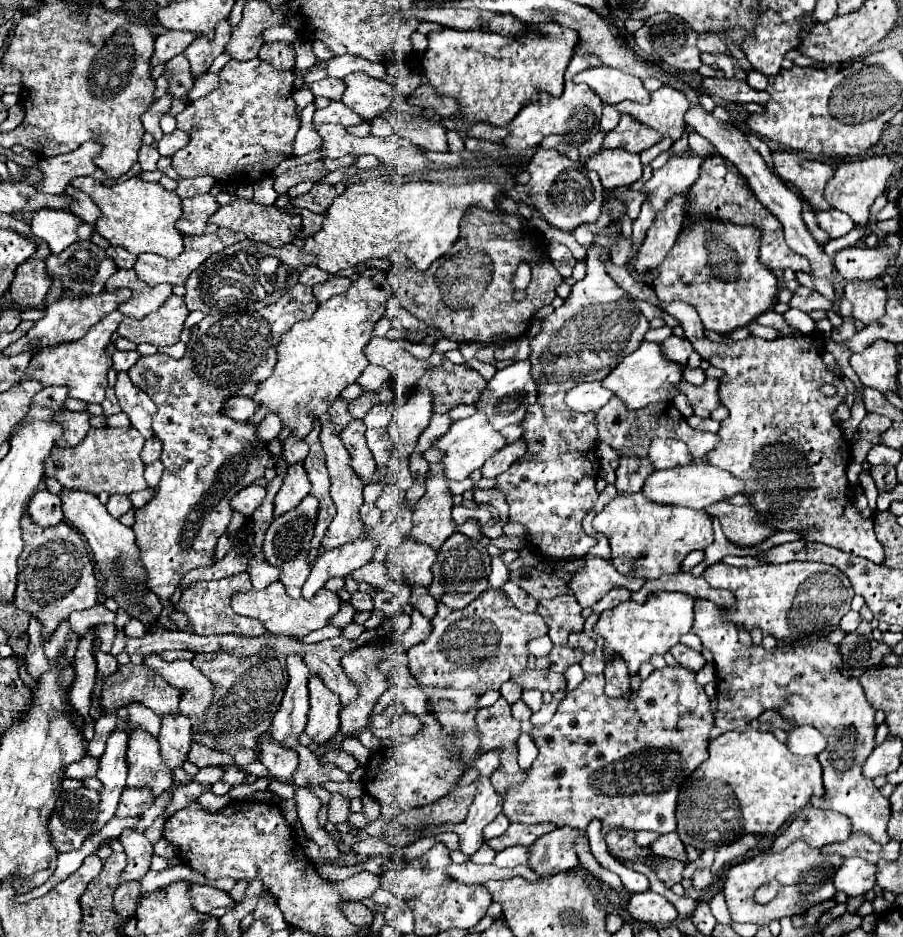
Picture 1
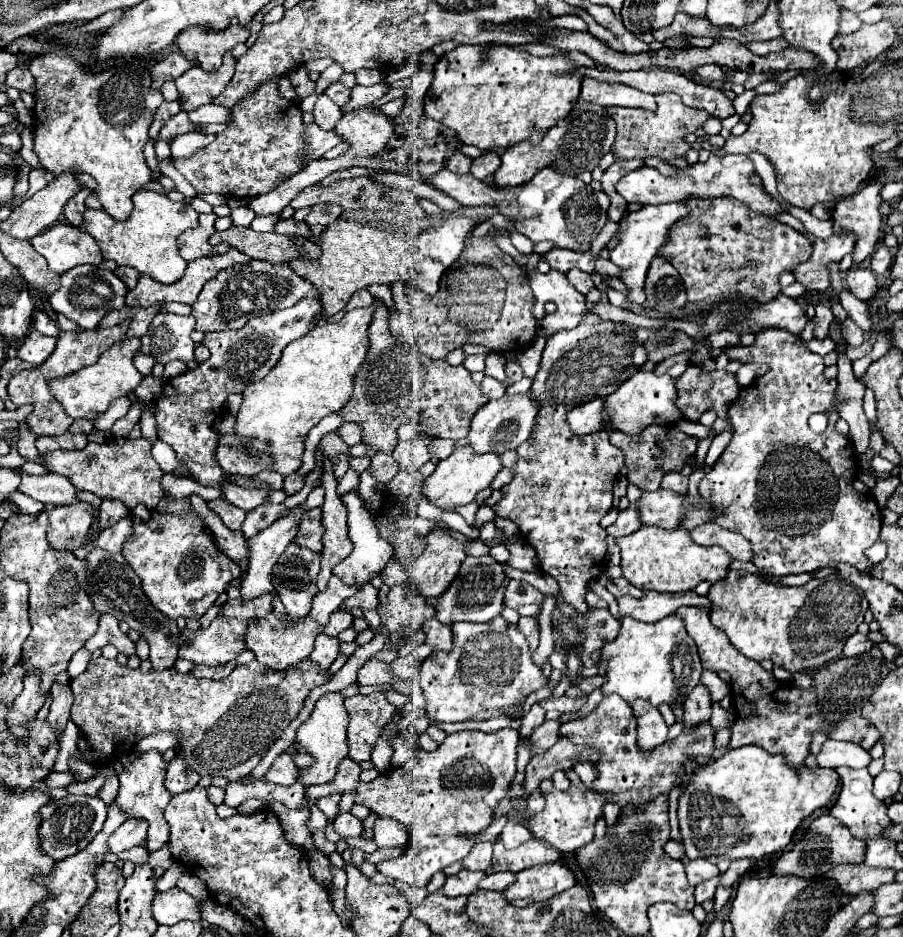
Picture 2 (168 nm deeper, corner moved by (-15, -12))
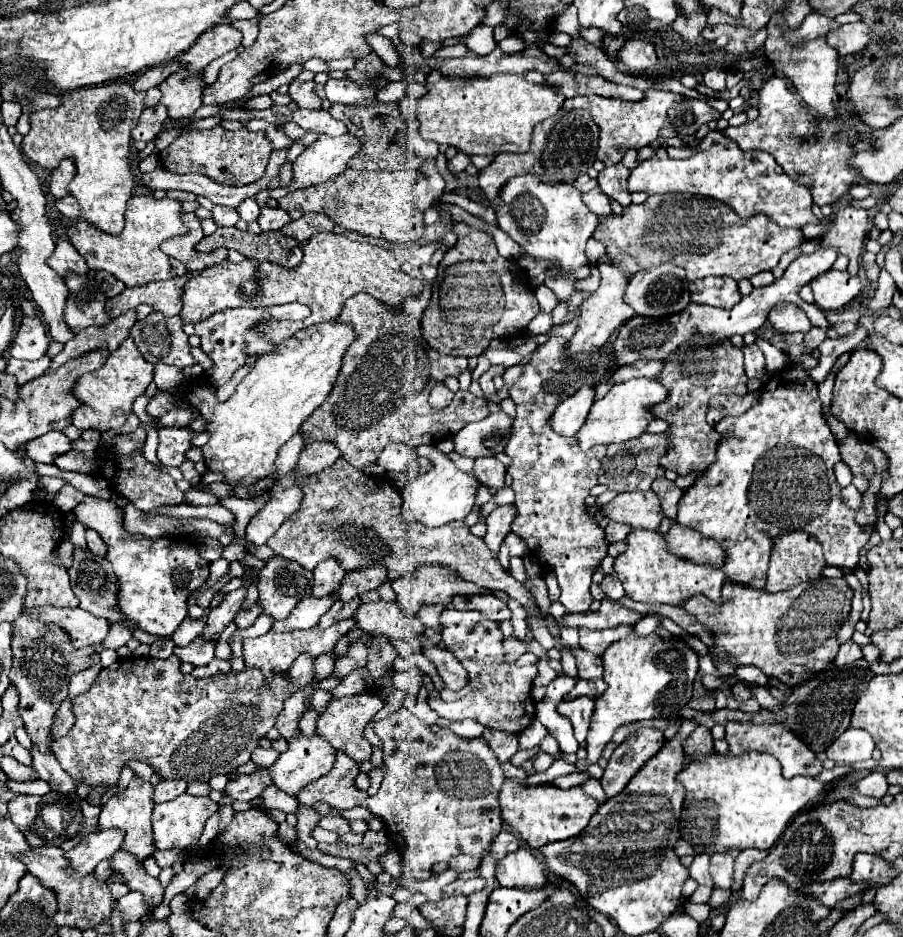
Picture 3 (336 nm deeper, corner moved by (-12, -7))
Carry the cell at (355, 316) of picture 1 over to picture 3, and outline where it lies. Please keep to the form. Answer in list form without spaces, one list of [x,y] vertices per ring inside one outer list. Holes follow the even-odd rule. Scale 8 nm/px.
[[[328,322],[328,324],[314,324],[296,332],[294,336],[280,342],[276,348],[278,352],[268,352],[260,356],[250,370],[250,374],[238,384],[236,392],[224,404],[216,398],[216,388],[210,388],[204,382],[196,382],[188,390],[188,402],[200,410],[204,420],[208,422],[210,440],[202,446],[204,460],[212,472],[222,472],[224,482],[230,484],[252,484],[260,478],[266,478],[276,470],[274,462],[278,458],[278,450],[300,430],[302,422],[326,400],[330,390],[336,384],[338,372],[342,368],[342,358],[348,352],[356,332],[352,324]]]

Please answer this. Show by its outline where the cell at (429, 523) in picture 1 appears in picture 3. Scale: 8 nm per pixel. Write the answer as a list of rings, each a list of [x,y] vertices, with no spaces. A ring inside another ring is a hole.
[[[426,564],[414,570],[414,574],[404,580],[392,582],[396,600],[408,616],[414,616],[424,604],[450,604],[459,595],[492,593],[493,590],[480,588],[474,583],[460,580],[450,568],[440,564]]]

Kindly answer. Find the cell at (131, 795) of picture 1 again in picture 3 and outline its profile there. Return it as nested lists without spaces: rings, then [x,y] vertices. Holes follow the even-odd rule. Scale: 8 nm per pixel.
[[[108,828],[100,834],[90,834],[76,848],[68,850],[68,858],[72,858],[72,868],[78,874],[90,874],[102,860],[110,858],[124,844],[124,830]]]

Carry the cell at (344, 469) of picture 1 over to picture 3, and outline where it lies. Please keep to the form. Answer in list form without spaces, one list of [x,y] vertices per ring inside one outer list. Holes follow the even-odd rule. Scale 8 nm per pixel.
[[[370,566],[370,568],[352,570],[340,582],[338,596],[342,598],[342,602],[348,602],[354,596],[360,596],[362,592],[378,588],[384,580],[386,580],[386,568],[384,566]]]

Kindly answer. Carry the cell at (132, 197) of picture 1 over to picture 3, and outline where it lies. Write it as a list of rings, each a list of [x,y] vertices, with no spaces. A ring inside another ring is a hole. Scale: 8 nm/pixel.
[[[132,196],[128,200],[126,210],[126,228],[122,234],[108,234],[98,230],[86,220],[76,220],[70,230],[68,238],[80,254],[84,254],[84,260],[90,268],[106,270],[114,274],[118,280],[122,280],[126,286],[144,286],[148,282],[156,280],[170,280],[186,272],[186,266],[166,256],[160,250],[160,244],[168,238],[174,238],[178,234],[186,234],[186,224],[182,222],[182,202],[174,198],[154,198],[154,196]]]

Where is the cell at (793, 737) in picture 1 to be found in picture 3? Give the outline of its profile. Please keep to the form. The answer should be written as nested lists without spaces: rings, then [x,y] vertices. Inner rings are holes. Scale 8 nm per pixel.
[[[848,728],[840,738],[836,738],[830,744],[830,748],[826,750],[826,756],[834,762],[854,764],[854,762],[872,758],[872,750],[874,750],[874,740],[868,732]]]

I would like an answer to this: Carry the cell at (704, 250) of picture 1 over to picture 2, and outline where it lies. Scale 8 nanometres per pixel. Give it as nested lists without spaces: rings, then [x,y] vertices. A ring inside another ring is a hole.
[[[779,293],[767,305],[747,311],[741,325],[737,325],[737,331],[761,331],[769,327],[779,327],[793,335],[799,335],[807,321],[809,319],[801,305],[795,299]]]

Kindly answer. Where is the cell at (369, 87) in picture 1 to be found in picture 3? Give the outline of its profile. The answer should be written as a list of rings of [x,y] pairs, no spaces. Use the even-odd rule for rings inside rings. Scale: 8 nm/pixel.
[[[320,134],[318,140],[294,160],[294,180],[290,186],[304,188],[342,174],[348,168],[348,160],[358,154],[360,148],[362,142],[354,134],[336,138]]]

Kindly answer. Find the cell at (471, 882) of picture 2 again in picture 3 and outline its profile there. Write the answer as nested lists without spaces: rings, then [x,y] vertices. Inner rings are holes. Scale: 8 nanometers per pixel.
[[[448,868],[448,870],[446,870],[446,872],[442,872],[442,874],[434,874],[428,882],[412,882],[408,890],[410,890],[410,892],[416,892],[416,890],[418,890],[418,892],[426,894],[426,898],[428,898],[428,900],[438,902],[438,900],[442,900],[442,896],[444,896],[442,888],[444,888],[446,884],[454,882],[458,876],[460,876],[460,874],[458,874],[456,870]]]

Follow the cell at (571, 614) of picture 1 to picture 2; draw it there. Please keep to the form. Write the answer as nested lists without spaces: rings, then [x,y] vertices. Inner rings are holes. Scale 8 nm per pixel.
[[[593,609],[587,615],[579,617],[577,623],[587,635],[583,643],[583,665],[595,667],[601,659],[603,645],[617,637],[621,621],[615,619],[607,609]]]

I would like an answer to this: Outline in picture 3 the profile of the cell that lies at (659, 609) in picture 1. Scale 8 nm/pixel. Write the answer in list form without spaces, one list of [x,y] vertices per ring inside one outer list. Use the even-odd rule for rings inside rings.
[[[632,632],[630,638],[614,642],[604,652],[602,662],[604,682],[608,688],[596,698],[596,708],[586,738],[588,756],[584,764],[598,762],[604,746],[610,742],[618,726],[638,720],[676,716],[678,710],[692,698],[692,682],[698,672],[698,656],[684,640],[664,640],[656,634],[650,638],[640,638],[636,632]]]

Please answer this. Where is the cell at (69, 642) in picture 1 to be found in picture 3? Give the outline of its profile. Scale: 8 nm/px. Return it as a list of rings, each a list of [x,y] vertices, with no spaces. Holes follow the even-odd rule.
[[[30,748],[30,754],[34,758],[32,766],[36,768],[38,778],[46,780],[56,792],[74,792],[74,780],[62,770],[52,750],[40,752],[38,748]]]

